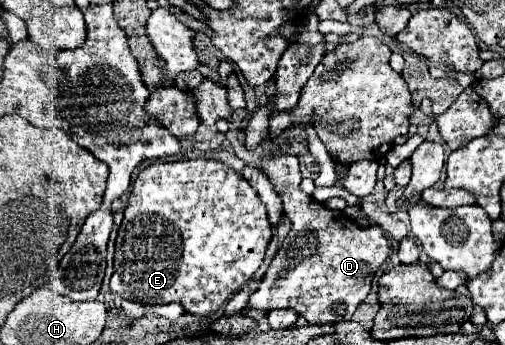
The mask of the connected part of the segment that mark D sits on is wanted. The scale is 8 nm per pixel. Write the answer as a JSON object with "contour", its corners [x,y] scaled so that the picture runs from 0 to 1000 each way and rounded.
{"contour":[[[550,435],[539,446],[519,452],[519,493],[535,510],[535,528],[543,533],[547,557],[558,574],[562,591],[562,620],[574,632],[578,661],[543,742],[531,788],[523,794],[515,835],[495,858],[495,887],[499,893],[519,893],[519,899],[554,899],[554,893],[574,893],[586,899],[594,916],[602,916],[614,939],[665,939],[693,928],[705,887],[729,858],[733,823],[737,823],[737,794],[760,765],[760,754],[772,736],[768,696],[760,684],[760,667],[752,655],[709,655],[697,632],[689,632],[673,609],[653,609],[646,591],[622,580],[622,568],[610,568],[594,545],[594,487],[590,487],[590,458]]]}

